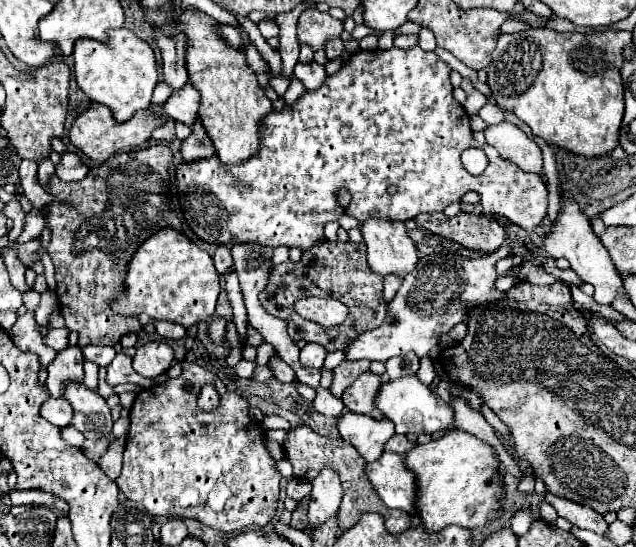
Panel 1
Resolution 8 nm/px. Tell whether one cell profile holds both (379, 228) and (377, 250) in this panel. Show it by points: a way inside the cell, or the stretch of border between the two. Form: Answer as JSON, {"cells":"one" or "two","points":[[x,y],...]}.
{"cells":"one","points":[[382,245]]}

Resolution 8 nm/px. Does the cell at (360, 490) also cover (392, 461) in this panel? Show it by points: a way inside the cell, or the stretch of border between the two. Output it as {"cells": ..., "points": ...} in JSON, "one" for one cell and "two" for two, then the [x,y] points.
{"cells":"two","points":[[367,462],[365,472],[367,482],[370,482],[371,490],[378,494],[378,497],[384,502],[386,507],[399,509]]}

